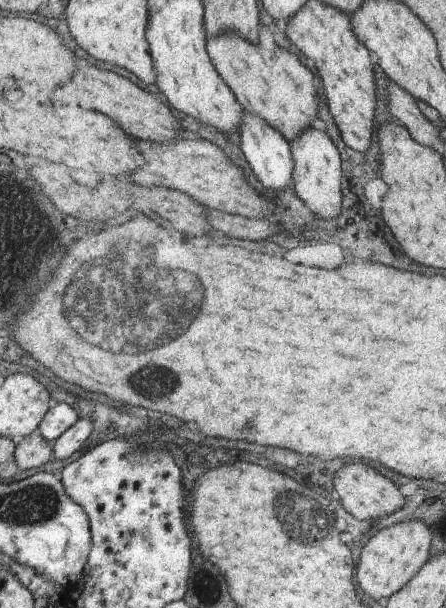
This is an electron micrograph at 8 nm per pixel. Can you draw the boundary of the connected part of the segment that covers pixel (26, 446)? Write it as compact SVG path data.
M37 430L27 436L18 446L16 458L21 470L37 468L52 460L54 457L54 446L42 432Z

